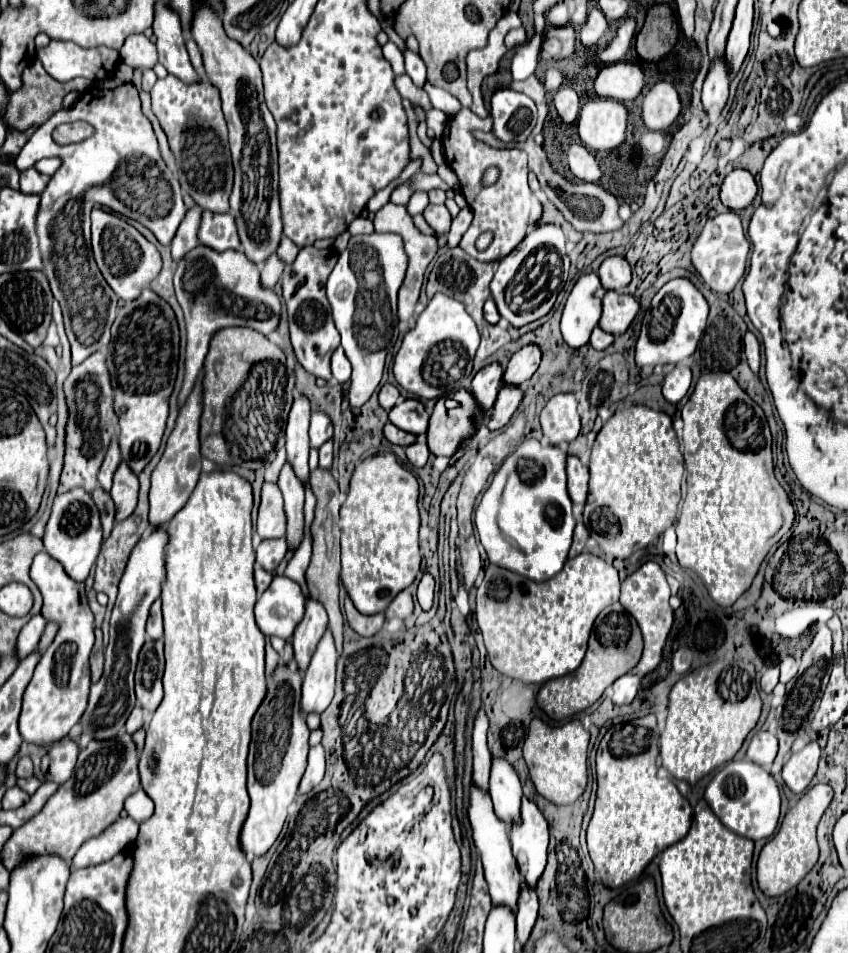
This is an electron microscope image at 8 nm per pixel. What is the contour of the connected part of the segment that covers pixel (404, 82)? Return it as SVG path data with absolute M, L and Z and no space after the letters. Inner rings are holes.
M396 75L394 83L396 83L396 89L400 91L402 97L420 103L426 111L432 107L432 105L430 105L430 99L428 99L428 95L426 95L426 91L424 91L424 89L418 89L418 87L412 83L412 79L408 79L408 75Z

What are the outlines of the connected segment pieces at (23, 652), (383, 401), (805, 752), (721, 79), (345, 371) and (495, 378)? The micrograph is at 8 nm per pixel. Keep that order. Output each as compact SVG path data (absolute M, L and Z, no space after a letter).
M42 613L34 615L26 627L20 631L20 637L18 637L18 655L20 657L26 657L30 655L36 647L38 647L38 641L42 637L42 631L46 627L46 619L42 617Z
M392 383L382 385L382 389L380 389L380 393L378 393L380 405L382 405L386 411L390 411L390 409L396 405L398 397L400 397L400 393L398 393L398 389L396 389Z
M816 741L806 745L802 751L790 755L790 759L782 767L782 779L794 793L804 793L816 775L820 759L820 747Z
M724 57L716 61L704 81L702 89L702 107L706 113L712 113L712 109L722 111L726 101L728 101L728 85L730 85L730 75L728 75L728 65Z
M338 347L338 349L334 351L334 355L332 355L332 375L334 375L334 379L336 379L340 385L350 379L350 363L348 363L348 359L346 359L346 355L344 355L344 351L342 351L342 347Z
M492 363L492 365L480 369L476 373L476 377L472 379L470 391L476 395L476 403L480 403L480 407L484 407L484 411L490 411L496 401L498 389L502 385L502 373L504 373L502 365Z

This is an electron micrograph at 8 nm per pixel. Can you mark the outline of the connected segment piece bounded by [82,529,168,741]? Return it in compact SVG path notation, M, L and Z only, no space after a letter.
M164 529L152 531L146 539L142 539L126 565L124 577L120 581L120 591L116 605L112 609L110 617L110 641L104 651L104 675L98 683L90 687L88 697L88 709L82 715L82 727L86 729L86 715L90 715L90 727L92 737L96 741L108 741L116 739L120 731L124 731L124 723L136 703L134 697L134 671L138 663L138 653L144 645L144 627L148 619L150 605L160 597L160 585L164 581L166 569L164 569L164 549L168 543L168 535Z

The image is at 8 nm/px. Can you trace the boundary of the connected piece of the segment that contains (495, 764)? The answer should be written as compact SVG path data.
M492 755L492 769L488 781L488 793L494 803L494 811L504 823L512 825L512 821L520 819L520 799L522 785L514 771L514 767L504 757Z

